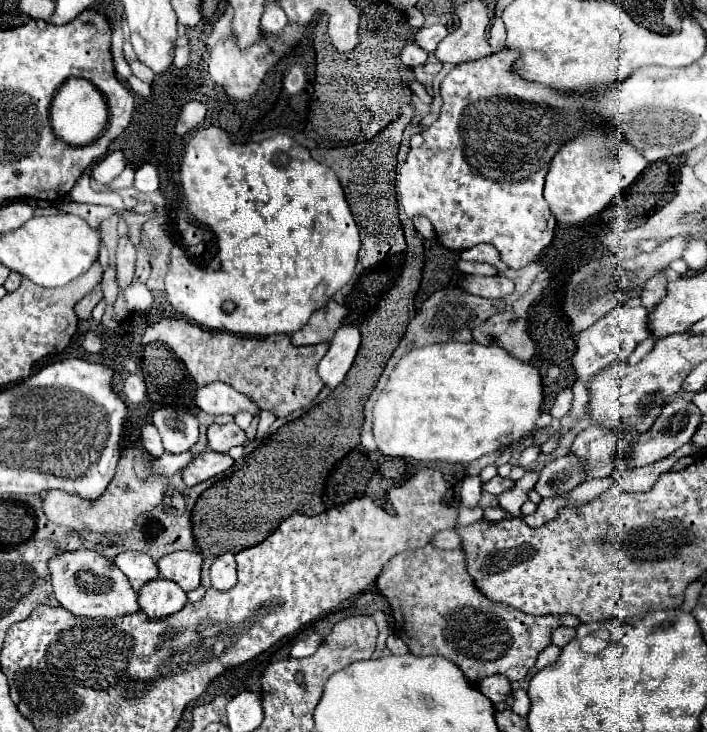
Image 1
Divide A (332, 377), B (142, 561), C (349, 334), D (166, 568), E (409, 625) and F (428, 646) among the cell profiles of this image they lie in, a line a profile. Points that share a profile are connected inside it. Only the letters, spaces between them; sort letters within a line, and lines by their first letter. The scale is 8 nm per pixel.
A C
B
D
E F

